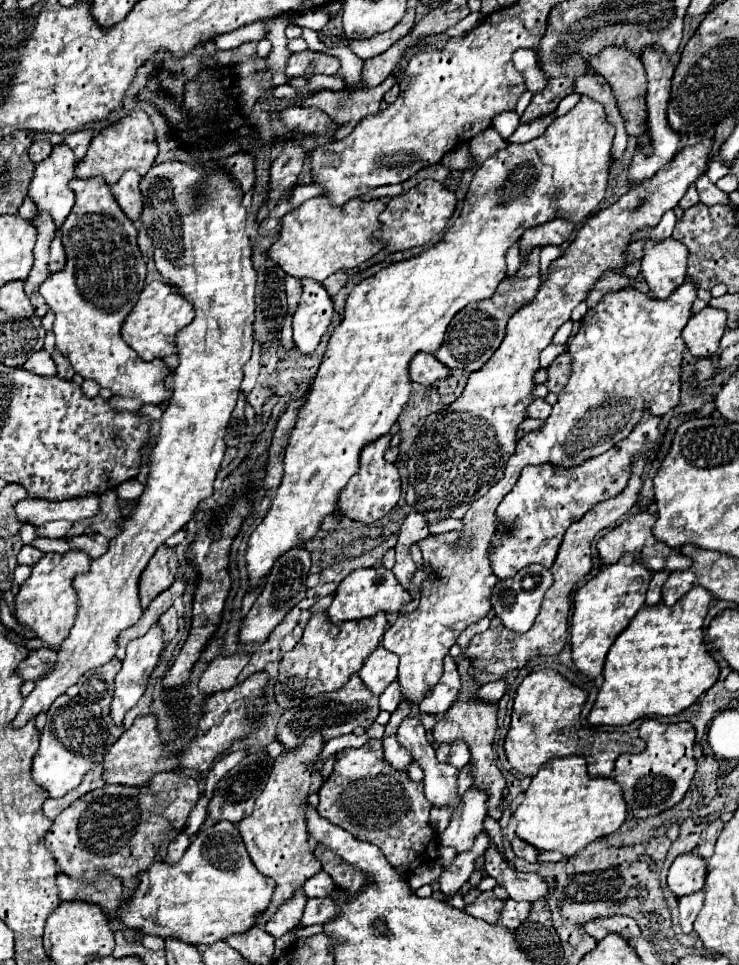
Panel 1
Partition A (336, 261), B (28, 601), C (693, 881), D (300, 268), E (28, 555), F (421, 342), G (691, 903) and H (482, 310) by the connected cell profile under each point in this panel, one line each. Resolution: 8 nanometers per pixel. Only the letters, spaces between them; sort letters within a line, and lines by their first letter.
A D
B
C
E
F
G
H

